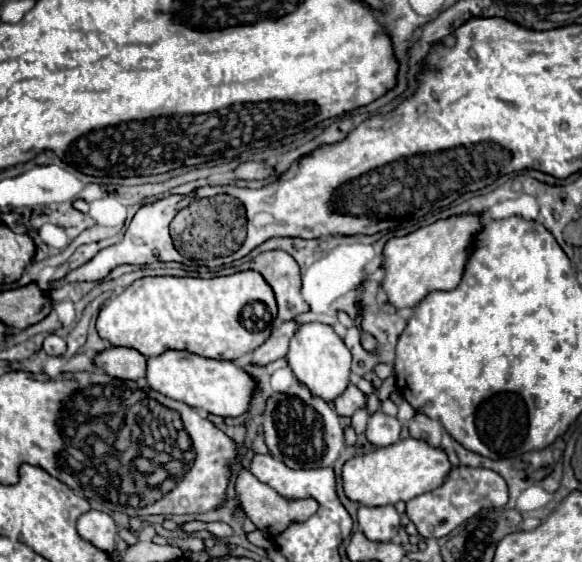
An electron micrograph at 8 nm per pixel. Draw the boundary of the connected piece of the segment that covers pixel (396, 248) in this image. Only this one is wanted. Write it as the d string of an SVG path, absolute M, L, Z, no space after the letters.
M462 213L420 227L406 237L390 239L384 245L386 277L382 281L382 287L388 293L388 301L396 309L416 307L432 291L456 289L472 255L474 239L482 229L484 223L478 213Z

